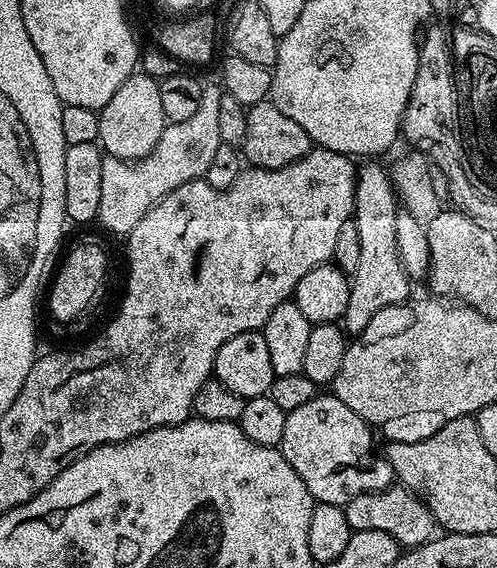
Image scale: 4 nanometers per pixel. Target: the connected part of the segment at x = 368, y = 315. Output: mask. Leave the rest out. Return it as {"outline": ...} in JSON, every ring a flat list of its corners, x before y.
{"outline":[[365,161,357,167,357,188,353,202,352,218,359,229,359,269,351,273,347,309,343,327,350,336,361,337,380,311,401,303,409,295,411,277,403,269,399,257,399,245,395,241,395,217,399,210,397,193,393,190,390,172,377,161]]}

